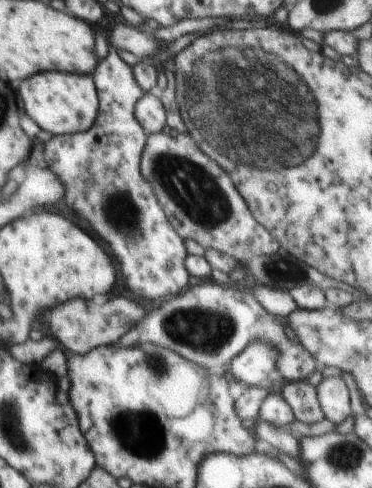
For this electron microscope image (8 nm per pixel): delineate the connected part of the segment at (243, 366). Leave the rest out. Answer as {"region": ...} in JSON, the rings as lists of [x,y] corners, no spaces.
{"region":[[[255,340],[242,349],[230,363],[230,379],[247,386],[266,387],[274,378],[278,378],[276,363],[280,351],[271,342]]]}

